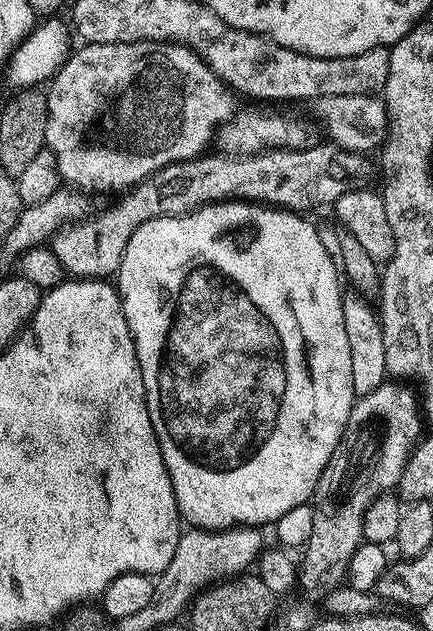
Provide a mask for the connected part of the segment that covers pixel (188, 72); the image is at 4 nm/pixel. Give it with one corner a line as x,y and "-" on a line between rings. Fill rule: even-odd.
89,42
81,45
81,50
73,49
64,60
64,65
52,75
50,85
46,93
49,106
49,120
46,124
47,149
54,152
58,160
60,177
65,183
89,182
92,186
124,186
131,188
144,178
149,178
154,172
162,167
169,166
175,162
185,162
191,158
199,158
201,154
209,149
208,141
213,141
218,127
226,122
234,112
232,98
234,94
229,87
220,81
212,69
199,58
194,51
176,42
107,42
98,44

